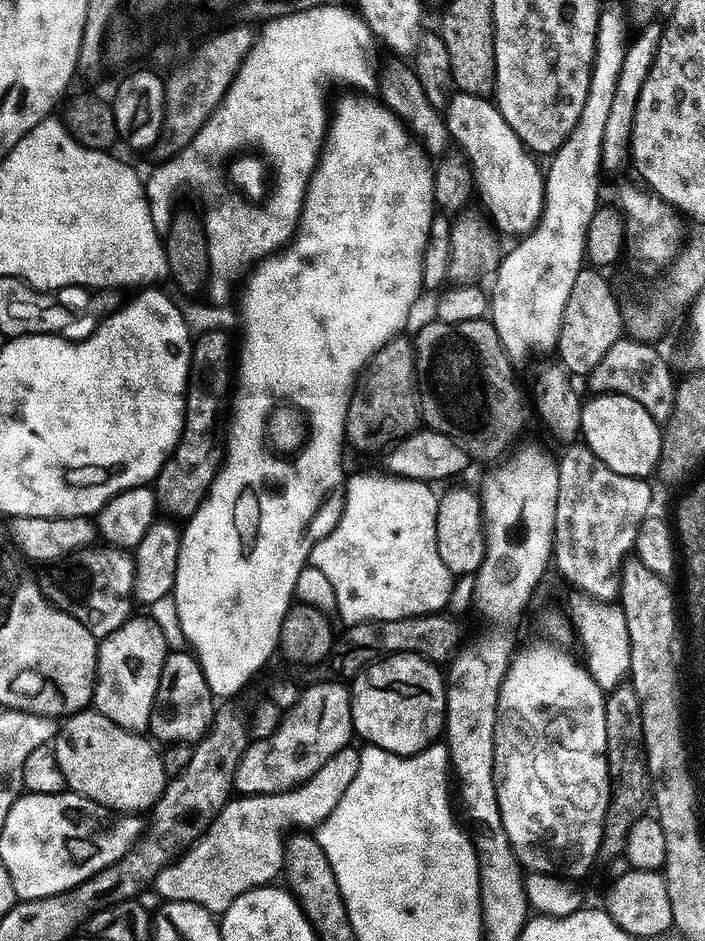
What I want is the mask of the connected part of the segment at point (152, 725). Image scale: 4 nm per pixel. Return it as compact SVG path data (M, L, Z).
M169 651L162 666L162 674L158 678L158 690L154 694L146 732L153 741L161 745L195 745L197 740L201 740L208 733L208 727L212 725L214 697L208 689L199 659L191 651L188 652Z

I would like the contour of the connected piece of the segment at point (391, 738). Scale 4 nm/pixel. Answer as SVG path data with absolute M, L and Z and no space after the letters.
M395 652L368 665L350 684L353 733L399 756L412 756L427 748L443 733L444 713L448 711L446 676L436 668L417 652Z

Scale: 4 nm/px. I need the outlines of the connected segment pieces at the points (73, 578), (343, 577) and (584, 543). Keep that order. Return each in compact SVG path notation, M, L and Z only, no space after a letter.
M96 547L79 548L63 560L41 567L44 569L35 573L34 579L49 604L53 604L59 612L70 614L70 618L82 622L82 626L86 626L92 636L103 638L129 619L133 557L122 548Z
M364 472L361 476L349 475L346 480L346 487L342 495L345 499L344 510L340 513L340 520L327 533L328 537L317 539L312 548L310 557L311 567L316 567L322 575L328 579L328 584L332 587L332 592L336 595L336 608L340 611L340 616L345 621L345 625L351 626L361 624L367 620L401 620L411 616L426 616L439 613L448 608L448 599L452 593L454 577L446 570L442 558L438 558L438 546L436 545L436 502L437 493L432 493L433 485L423 480L408 480L405 476L395 474L383 474L384 476L371 476Z
M573 442L563 449L564 457L559 457L560 474L558 476L558 506L556 507L556 534L554 537L554 560L560 563L560 568L564 571L566 579L570 580L581 593L588 597L595 597L598 601L611 601L613 597L620 591L620 577L617 573L621 570L621 564L636 543L636 535L640 529L640 524L650 515L648 508L652 504L652 488L648 485L647 479L638 476L627 476L626 474L618 474L602 461L588 448L584 442Z

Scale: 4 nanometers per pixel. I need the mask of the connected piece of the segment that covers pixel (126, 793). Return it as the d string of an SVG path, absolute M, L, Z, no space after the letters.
M73 712L59 725L54 747L65 785L105 810L113 808L116 814L144 814L164 793L166 775L156 753L157 745L143 735L112 724L100 712Z

